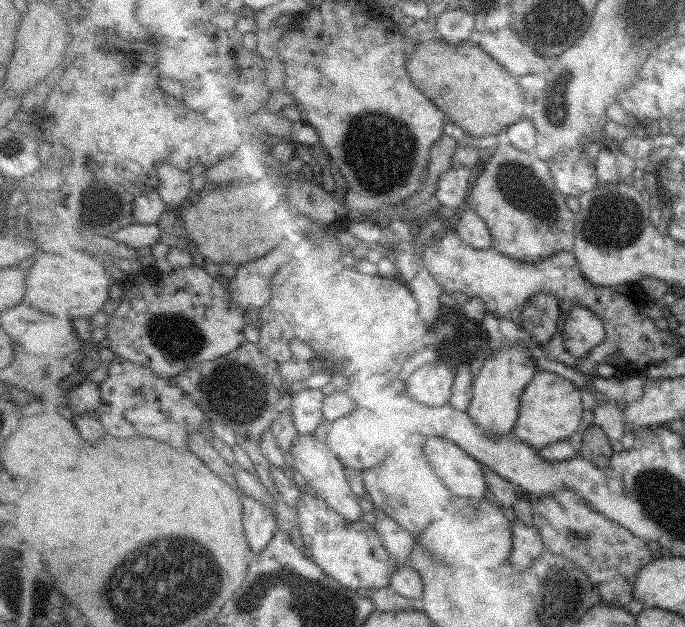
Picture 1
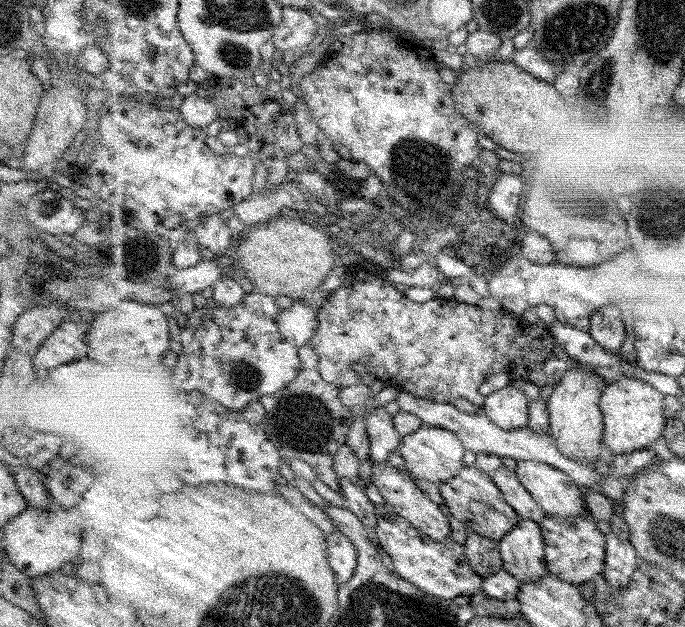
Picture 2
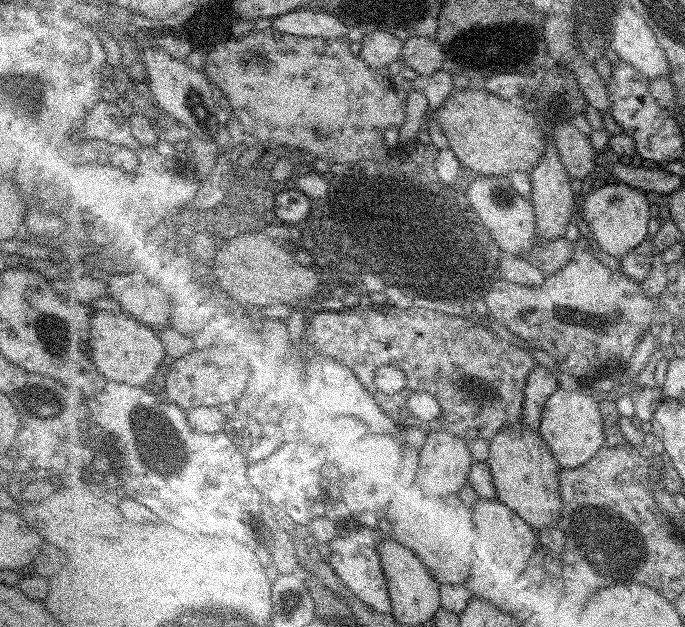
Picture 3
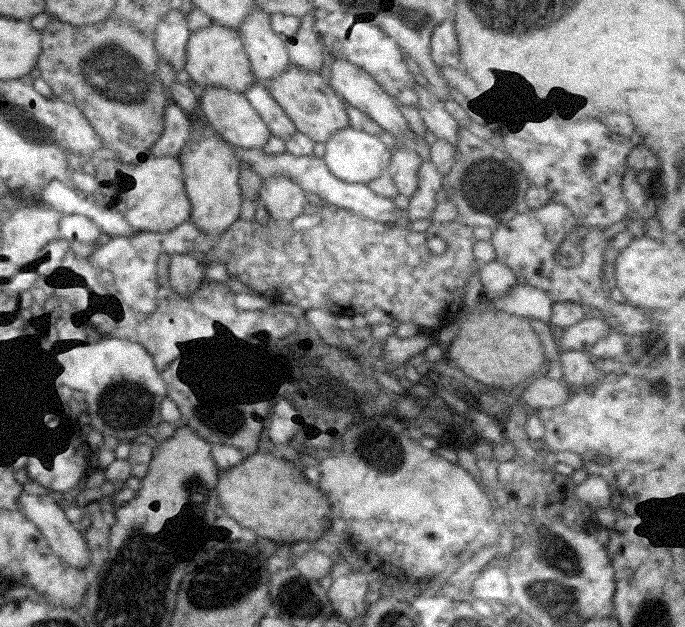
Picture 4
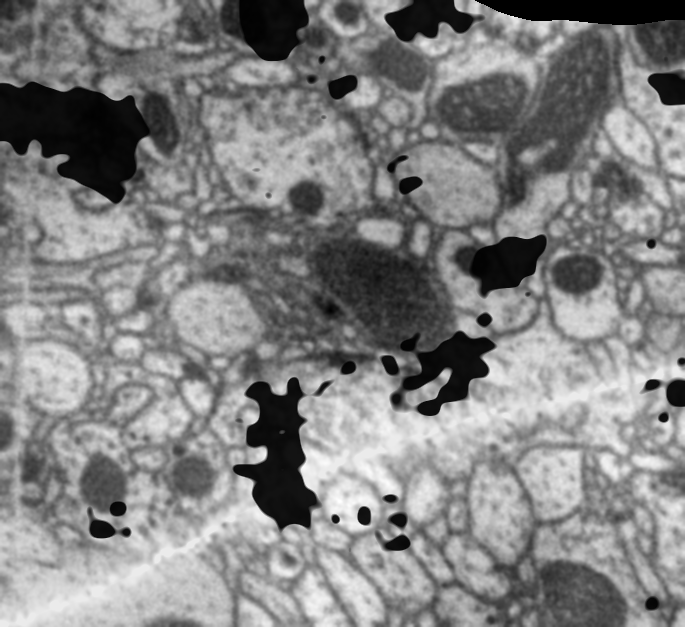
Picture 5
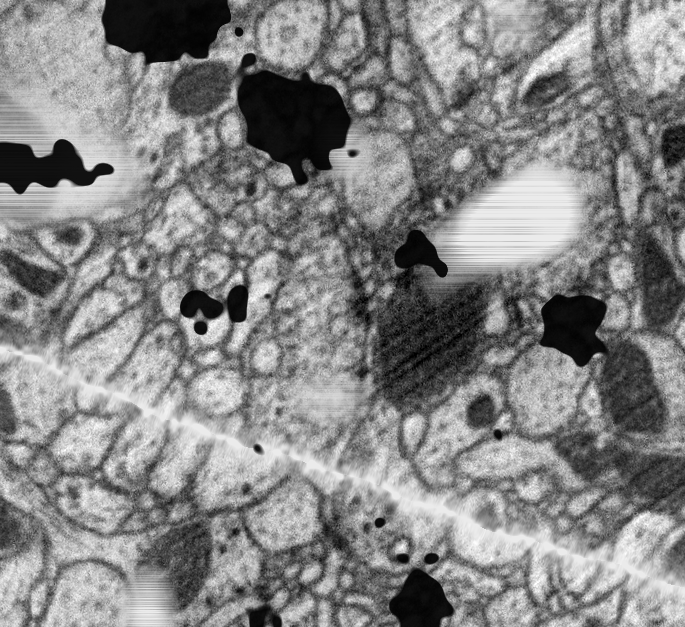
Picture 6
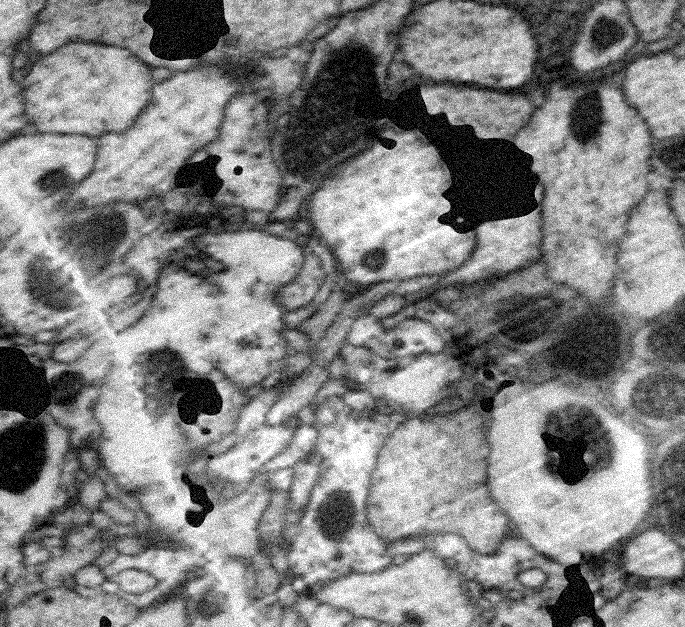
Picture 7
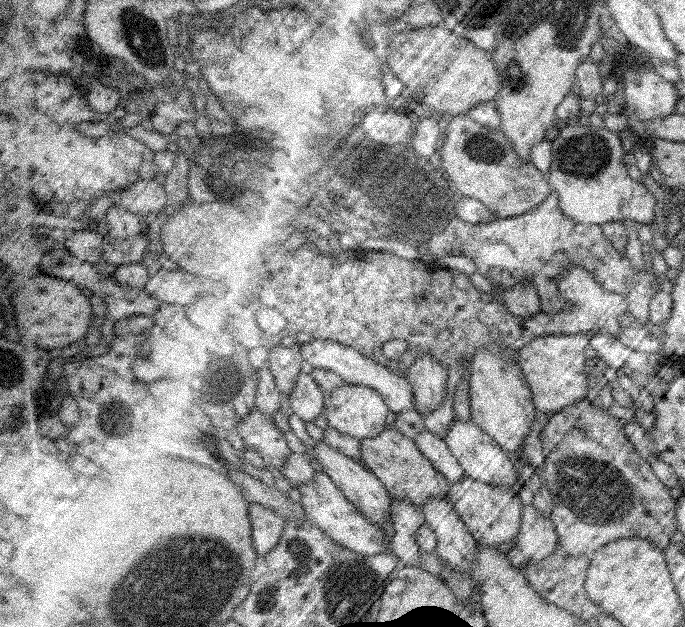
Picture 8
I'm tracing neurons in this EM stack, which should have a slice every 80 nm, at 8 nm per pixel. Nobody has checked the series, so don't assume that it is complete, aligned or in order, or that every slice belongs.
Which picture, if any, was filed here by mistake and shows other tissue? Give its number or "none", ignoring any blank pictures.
7

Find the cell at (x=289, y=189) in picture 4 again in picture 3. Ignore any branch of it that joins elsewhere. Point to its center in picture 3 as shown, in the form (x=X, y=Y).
(x=447, y=460)

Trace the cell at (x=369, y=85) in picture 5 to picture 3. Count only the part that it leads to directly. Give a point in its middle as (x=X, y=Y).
(x=380, y=49)

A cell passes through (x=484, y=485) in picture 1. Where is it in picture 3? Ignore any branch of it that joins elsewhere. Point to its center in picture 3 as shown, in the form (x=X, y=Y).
(x=509, y=538)

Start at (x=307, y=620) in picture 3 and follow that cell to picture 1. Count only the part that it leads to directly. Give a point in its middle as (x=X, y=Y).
(x=261, y=521)

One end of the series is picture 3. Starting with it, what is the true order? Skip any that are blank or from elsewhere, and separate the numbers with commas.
3, 6, 5, 8, 4, 2, 1

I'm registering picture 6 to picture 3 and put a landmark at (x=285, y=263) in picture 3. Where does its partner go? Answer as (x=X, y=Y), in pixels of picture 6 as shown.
(x=387, y=205)

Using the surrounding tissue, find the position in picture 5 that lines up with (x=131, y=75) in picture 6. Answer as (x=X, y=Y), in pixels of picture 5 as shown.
(x=79, y=546)

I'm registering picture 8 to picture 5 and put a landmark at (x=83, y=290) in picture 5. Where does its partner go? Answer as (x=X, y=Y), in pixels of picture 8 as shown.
(x=82, y=224)

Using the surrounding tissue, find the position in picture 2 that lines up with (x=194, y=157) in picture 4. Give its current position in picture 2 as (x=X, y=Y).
(x=595, y=455)

